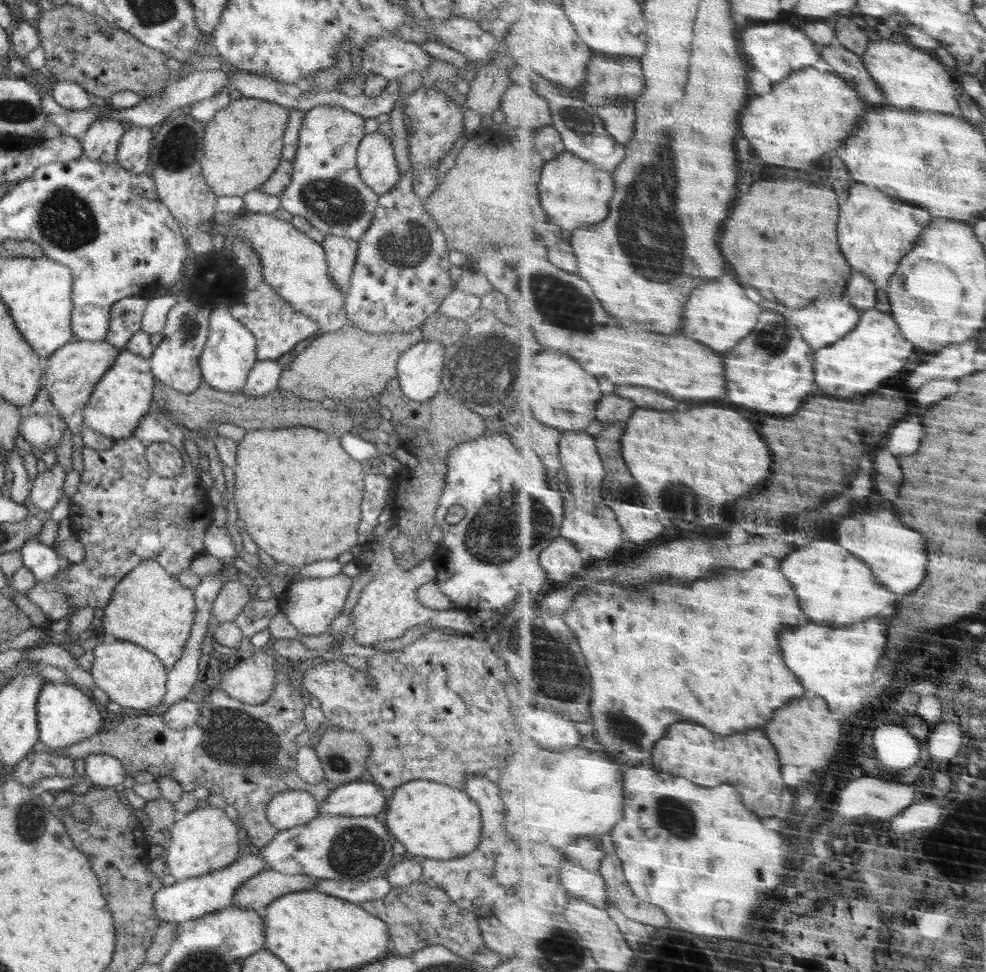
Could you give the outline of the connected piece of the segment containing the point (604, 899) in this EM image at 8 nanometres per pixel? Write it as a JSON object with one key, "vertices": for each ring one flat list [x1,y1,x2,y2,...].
{"vertices":[[570,860,558,873,571,898,586,899,603,909,609,906,607,882,600,871,592,872]]}

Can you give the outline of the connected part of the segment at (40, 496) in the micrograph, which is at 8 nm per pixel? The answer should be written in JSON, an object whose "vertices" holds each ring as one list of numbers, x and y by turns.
{"vertices":[[58,461,48,472,38,473,32,483,29,500,39,507,40,511,49,513,64,492,65,475,66,472]]}

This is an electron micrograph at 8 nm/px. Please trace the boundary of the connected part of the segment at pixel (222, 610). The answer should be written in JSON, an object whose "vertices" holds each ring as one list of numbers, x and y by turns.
{"vertices":[[228,580,213,603,213,618,218,623,235,621,250,600,248,585,244,585,240,581]]}

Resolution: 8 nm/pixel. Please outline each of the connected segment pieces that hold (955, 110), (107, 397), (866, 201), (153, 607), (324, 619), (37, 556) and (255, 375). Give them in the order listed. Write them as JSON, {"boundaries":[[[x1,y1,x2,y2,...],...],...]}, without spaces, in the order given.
{"boundaries":[[[876,42,862,55,869,73,888,96,886,104,910,111,932,111,963,116,961,88,956,88,954,76,948,72,931,50,916,47,911,42]],[[121,350,112,366,96,384,83,410,83,424,114,441,133,435,144,415,150,410,154,398,154,376,149,362,130,352]],[[856,184,851,190,852,196,842,206,842,248,854,270,865,272,880,289,888,290,905,256,917,247,924,231,933,223,932,212,867,184]],[[143,560,114,588,104,607,102,628,109,640,127,641,154,653,169,671,190,640,191,626,196,617,194,592,180,584,155,560]],[[340,573,337,576,294,580,289,584,288,591,284,593,287,600,279,600,280,612,288,618,292,626,304,636,322,634,330,626,336,616,339,616,348,600,354,580]],[[28,539,19,548,23,566,28,568,38,584,48,584,60,572,63,563,53,547,46,546,38,539]],[[257,360,248,372,242,392,249,397,265,396,279,388,281,366,273,360]]]}

